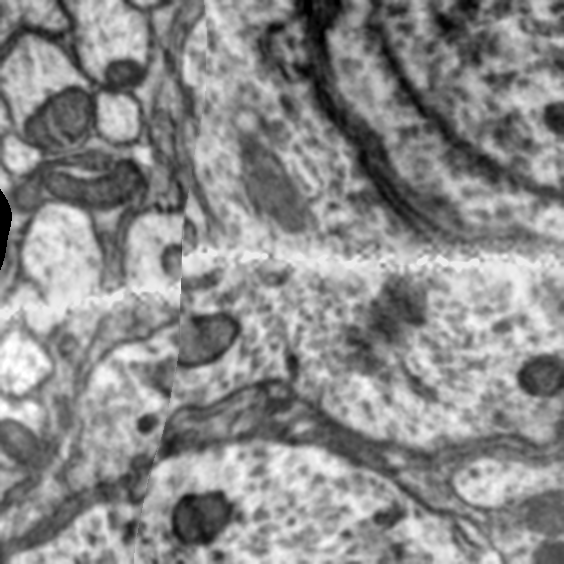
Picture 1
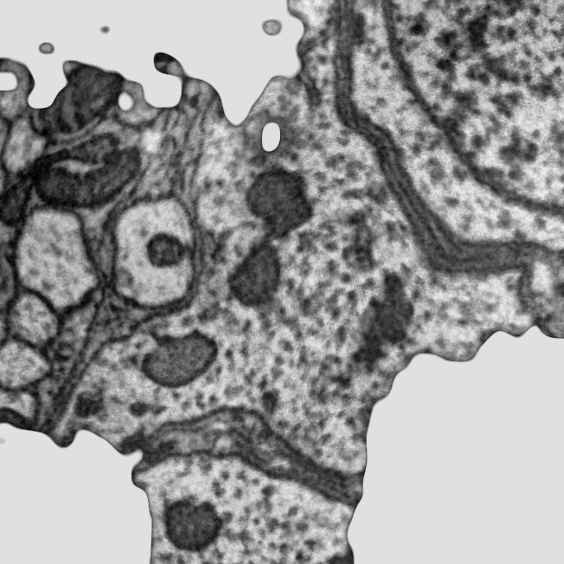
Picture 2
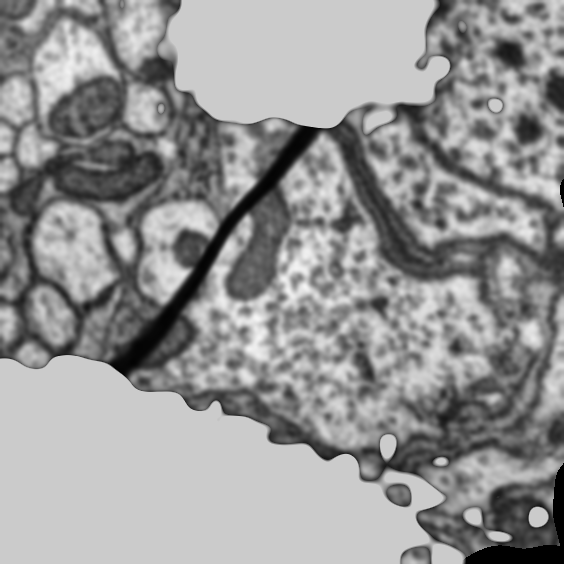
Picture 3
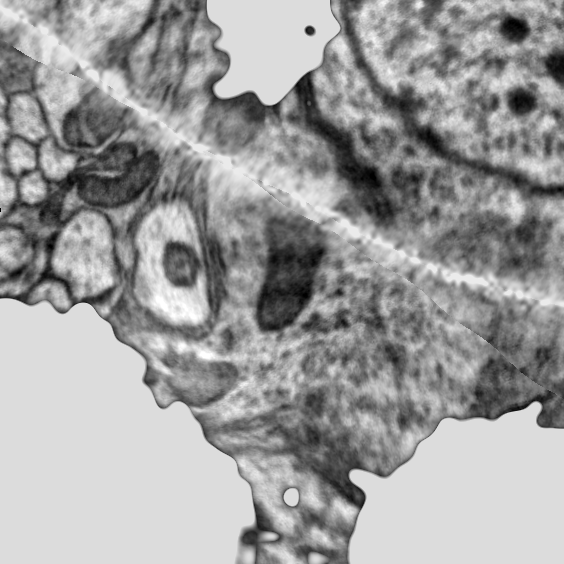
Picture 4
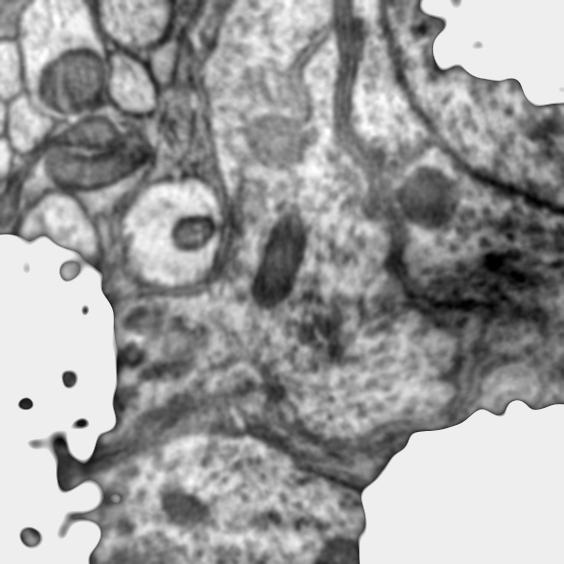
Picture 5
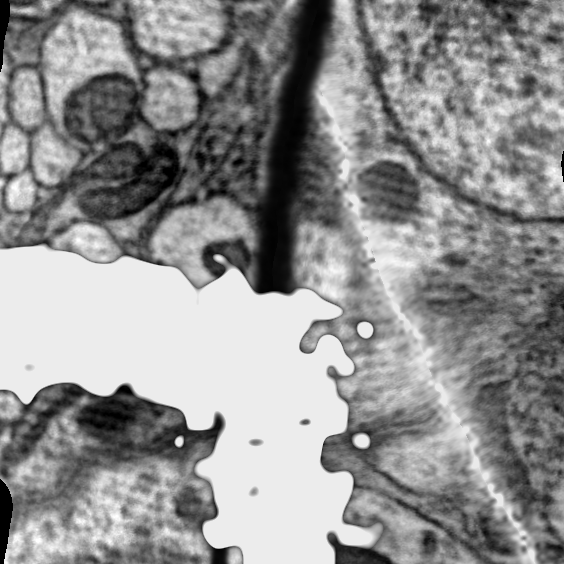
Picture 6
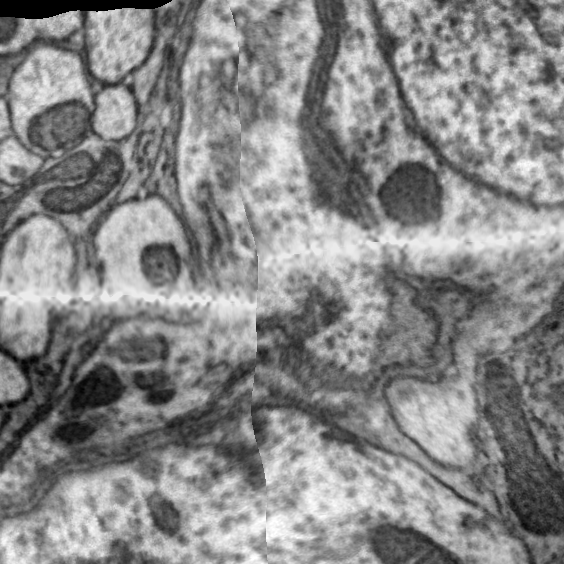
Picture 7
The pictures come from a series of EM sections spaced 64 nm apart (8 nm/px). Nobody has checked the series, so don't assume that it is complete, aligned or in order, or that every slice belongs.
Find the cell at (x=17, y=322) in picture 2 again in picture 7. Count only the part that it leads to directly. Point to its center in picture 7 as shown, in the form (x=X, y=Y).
(x=24, y=327)

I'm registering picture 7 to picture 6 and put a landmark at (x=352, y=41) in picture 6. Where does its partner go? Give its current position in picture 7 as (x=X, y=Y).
(x=362, y=15)

